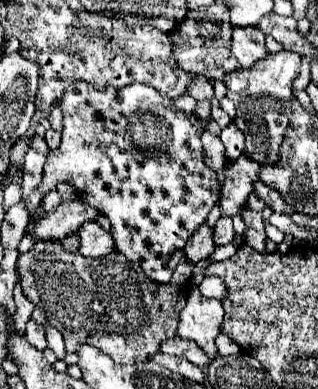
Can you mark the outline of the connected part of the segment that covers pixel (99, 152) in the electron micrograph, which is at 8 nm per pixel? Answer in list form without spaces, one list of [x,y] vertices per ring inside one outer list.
[[[77,81],[75,85],[71,85],[71,89],[67,89],[67,93],[61,97],[61,107],[63,107],[63,137],[61,137],[61,145],[57,147],[57,151],[53,151],[47,157],[47,165],[45,165],[45,173],[43,173],[43,185],[39,185],[39,189],[31,195],[31,207],[29,213],[33,213],[33,209],[37,207],[39,199],[43,193],[49,193],[51,189],[55,189],[57,183],[67,181],[71,183],[77,191],[81,191],[81,197],[93,205],[101,215],[105,215],[111,223],[111,235],[115,239],[115,247],[119,251],[123,251],[123,255],[127,255],[131,261],[139,263],[141,269],[145,271],[147,277],[151,277],[153,281],[159,283],[167,283],[173,275],[175,265],[185,257],[185,245],[191,237],[191,233],[207,219],[211,207],[217,203],[219,199],[219,181],[217,175],[203,165],[203,147],[201,147],[201,125],[197,121],[197,117],[193,113],[185,113],[181,109],[175,107],[175,103],[167,97],[163,97],[161,93],[157,93],[155,89],[151,89],[149,85],[141,85],[141,83],[131,83],[123,89],[117,87],[107,87],[103,91],[99,91],[95,85],[87,85],[85,81]]]

